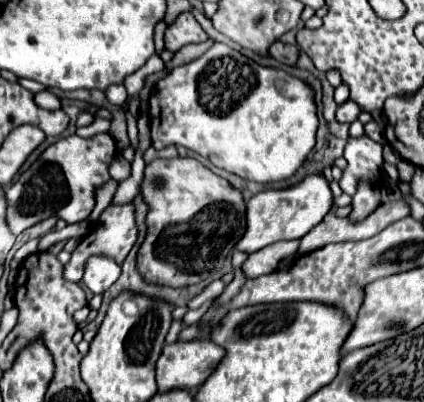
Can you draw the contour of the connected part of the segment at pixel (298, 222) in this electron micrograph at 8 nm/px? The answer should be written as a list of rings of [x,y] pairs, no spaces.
[[[308,176],[308,180],[288,188],[288,190],[266,190],[258,192],[250,198],[246,208],[246,232],[236,242],[236,250],[254,254],[264,246],[270,246],[280,240],[300,240],[314,226],[322,222],[322,218],[332,208],[332,190],[324,176]]]

